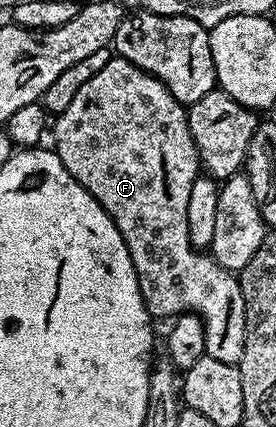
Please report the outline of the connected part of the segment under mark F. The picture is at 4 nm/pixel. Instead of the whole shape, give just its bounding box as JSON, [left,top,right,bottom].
[53,58,247,365]

